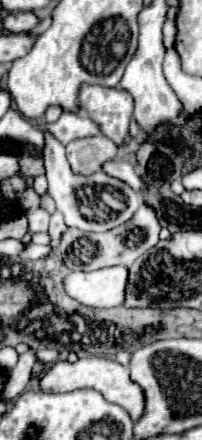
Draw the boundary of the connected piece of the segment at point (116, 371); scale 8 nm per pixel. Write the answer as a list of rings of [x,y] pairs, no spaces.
[[[84,357],[84,359],[78,359],[76,363],[56,361],[40,377],[40,389],[46,391],[46,393],[66,393],[66,391],[82,389],[82,387],[100,391],[110,403],[116,403],[116,405],[124,407],[134,421],[144,411],[144,395],[142,395],[142,389],[134,381],[130,381],[128,367],[124,367],[124,365],[120,365],[120,363],[112,361],[112,359],[104,359],[104,357]]]

